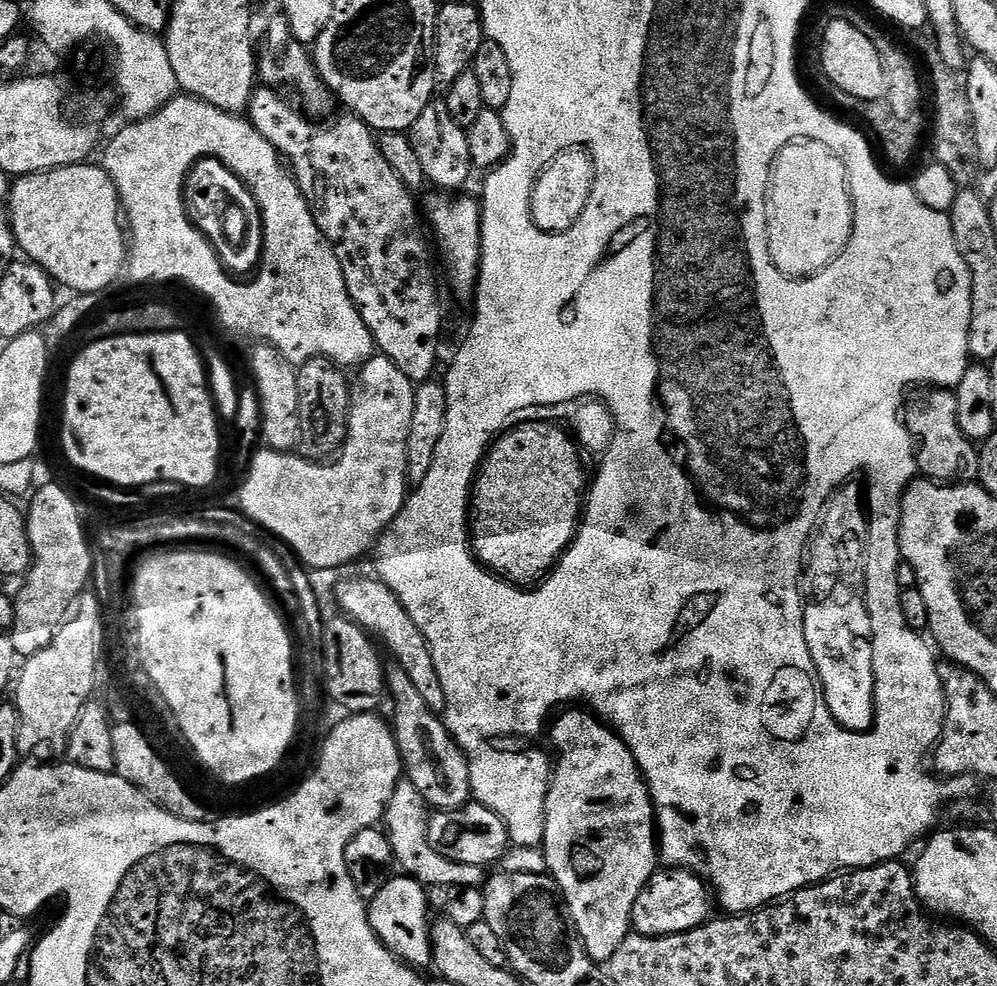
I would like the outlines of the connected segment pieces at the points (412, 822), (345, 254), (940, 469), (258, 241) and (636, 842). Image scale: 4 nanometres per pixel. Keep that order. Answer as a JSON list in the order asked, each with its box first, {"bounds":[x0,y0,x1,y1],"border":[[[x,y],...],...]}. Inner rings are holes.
[{"bounds":[383,782,486,890],"border":[[[402,782],[394,790],[394,798],[390,798],[388,809],[384,811],[383,827],[388,833],[388,841],[392,844],[392,854],[397,865],[400,864],[405,873],[412,879],[420,881],[433,889],[447,890],[454,886],[480,886],[485,883],[486,872],[483,868],[466,866],[446,858],[432,845],[428,837],[430,809],[424,803],[424,796],[418,794],[414,785]]]},{"bounds":[246,87,444,382],"border":[[[257,87],[255,91],[253,91],[252,101],[248,103],[246,109],[247,119],[250,121],[252,127],[258,130],[258,134],[262,138],[266,138],[266,142],[270,142],[270,146],[276,148],[277,153],[279,153],[281,157],[287,158],[288,160],[289,158],[292,159],[291,174],[296,177],[296,185],[300,187],[302,194],[308,200],[308,205],[312,209],[313,218],[316,219],[317,226],[320,228],[321,237],[332,245],[334,254],[342,266],[342,274],[346,278],[346,288],[350,294],[350,298],[354,302],[354,306],[358,310],[362,322],[366,322],[366,326],[370,330],[370,334],[376,343],[379,355],[385,356],[390,362],[394,362],[394,366],[398,366],[398,370],[402,370],[402,374],[406,374],[406,378],[410,381],[419,382],[433,379],[435,372],[432,371],[435,370],[436,359],[440,356],[440,327],[444,324],[444,316],[440,313],[440,292],[436,289],[436,268],[432,265],[434,252],[430,244],[430,249],[428,249],[428,244],[424,241],[424,232],[420,229],[422,216],[418,211],[417,197],[409,192],[408,187],[402,182],[400,175],[394,170],[394,166],[390,166],[390,162],[386,162],[386,158],[382,158],[382,150],[380,149],[380,141],[377,133],[369,128],[359,116],[355,114],[344,114],[341,120],[333,119],[331,122],[317,122],[315,119],[305,115],[295,103],[292,105],[284,96],[287,95],[285,95],[283,91],[272,87]]]},{"bounds":[902,386,980,482],"border":[[[924,386],[913,391],[905,399],[902,419],[909,436],[914,438],[916,467],[927,479],[937,482],[968,482],[979,473],[980,453],[977,445],[968,440],[958,426],[955,391],[935,386]]]},{"bounds":[181,153,267,286],"border":[[[205,153],[197,157],[190,166],[188,174],[181,184],[182,210],[190,222],[192,231],[200,236],[201,241],[209,246],[219,267],[234,277],[240,286],[255,286],[267,265],[267,237],[263,228],[262,202],[256,194],[256,187],[251,187],[236,169],[228,165],[217,153]],[[242,204],[250,212],[250,220],[244,218],[244,234],[240,242],[232,242],[226,232],[226,214],[232,208],[242,212]]]},{"bounds":[542,706,658,962],"border":[[[572,706],[551,721],[550,736],[551,732],[556,756],[554,752],[552,781],[544,811],[546,826],[542,853],[548,863],[547,871],[568,903],[568,914],[575,931],[584,932],[582,942],[586,950],[593,960],[607,962],[630,935],[634,901],[642,894],[642,886],[646,886],[658,870],[656,805],[652,803],[652,791],[640,773],[634,754],[630,754],[626,742],[622,742],[619,734],[613,732],[601,717],[583,707]]]}]

